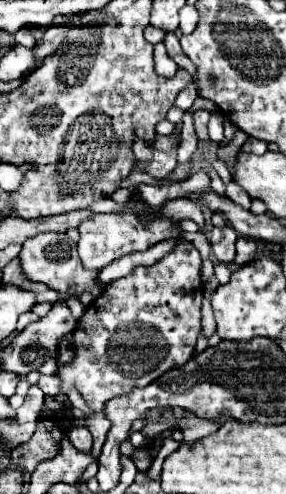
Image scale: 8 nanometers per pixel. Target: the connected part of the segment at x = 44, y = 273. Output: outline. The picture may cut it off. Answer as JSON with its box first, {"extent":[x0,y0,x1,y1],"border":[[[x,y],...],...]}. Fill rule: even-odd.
{"extent":[20,233,106,297],"border":[[[40,233],[32,239],[28,239],[22,245],[20,261],[22,261],[22,269],[26,271],[26,275],[32,281],[46,283],[48,287],[52,287],[54,291],[58,291],[62,295],[80,295],[84,291],[88,291],[94,297],[98,297],[98,293],[102,293],[102,289],[106,287],[104,283],[100,283],[98,271],[82,269],[82,261],[78,257],[76,243],[66,233]]]}

